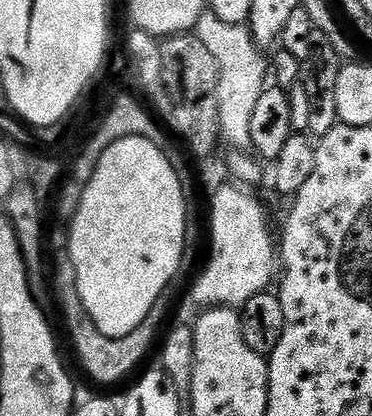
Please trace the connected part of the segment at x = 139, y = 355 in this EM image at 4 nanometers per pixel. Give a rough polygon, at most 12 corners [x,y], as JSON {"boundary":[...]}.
{"boundary":[[70,248],[55,253],[55,289],[83,369],[123,381],[156,348],[166,296],[129,335],[93,323],[75,286]]}

